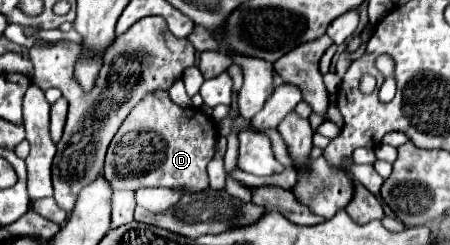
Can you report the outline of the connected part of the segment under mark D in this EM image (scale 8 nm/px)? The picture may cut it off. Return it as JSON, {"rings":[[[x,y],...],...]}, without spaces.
{"rings":[[[166,90],[146,94],[126,122],[114,134],[110,150],[106,152],[104,174],[112,190],[140,190],[150,186],[186,186],[186,192],[208,188],[206,166],[214,158],[218,128],[212,116],[202,108],[182,108],[170,102]]]}

